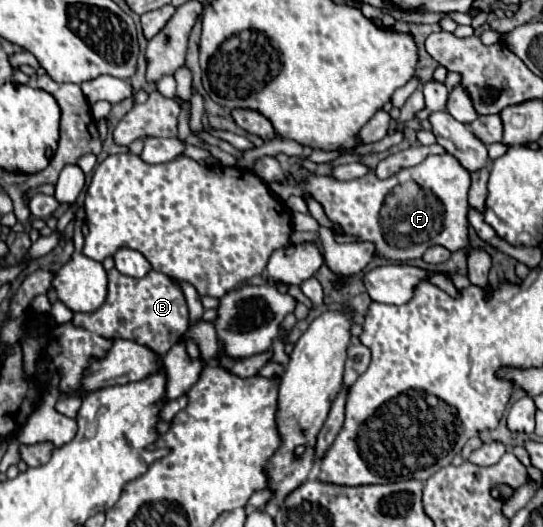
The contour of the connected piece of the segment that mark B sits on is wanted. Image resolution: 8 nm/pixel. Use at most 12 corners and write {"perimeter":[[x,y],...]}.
{"perimeter":[[108,270],[108,298],[72,324],[164,358],[188,330],[168,276]]}

